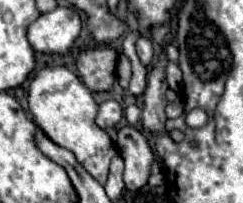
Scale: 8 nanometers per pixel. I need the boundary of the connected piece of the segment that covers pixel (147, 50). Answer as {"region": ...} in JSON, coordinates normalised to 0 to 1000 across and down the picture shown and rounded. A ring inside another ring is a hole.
{"region":[[[580,177],[580,187],[564,197],[556,236],[564,236],[564,266],[572,266],[580,305],[605,325],[605,315],[621,305],[621,286],[630,286],[630,227],[621,227],[621,207],[613,207],[597,177]]]}

